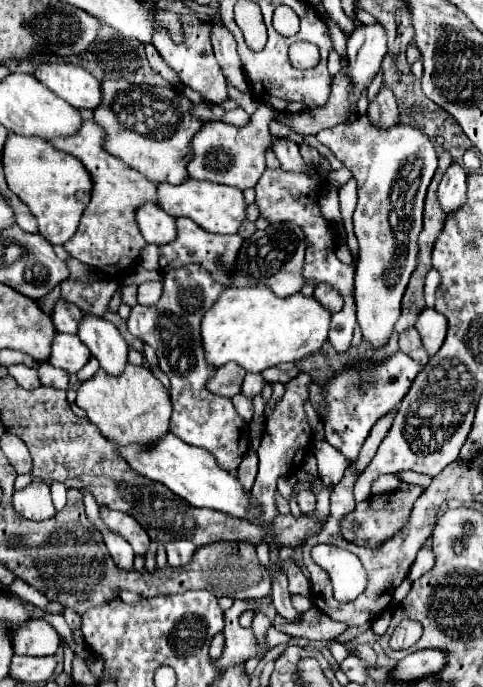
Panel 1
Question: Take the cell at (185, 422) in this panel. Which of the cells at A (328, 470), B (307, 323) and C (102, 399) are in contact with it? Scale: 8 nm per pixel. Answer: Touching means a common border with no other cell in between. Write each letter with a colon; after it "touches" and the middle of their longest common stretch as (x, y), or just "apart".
A: apart
B: touches (199, 330)
C: touches (171, 409)

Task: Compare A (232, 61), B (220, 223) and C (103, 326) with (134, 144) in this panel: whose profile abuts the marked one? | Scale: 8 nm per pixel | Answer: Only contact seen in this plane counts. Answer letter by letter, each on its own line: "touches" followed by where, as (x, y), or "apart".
A: apart
B: touches (172, 183)
C: apart

